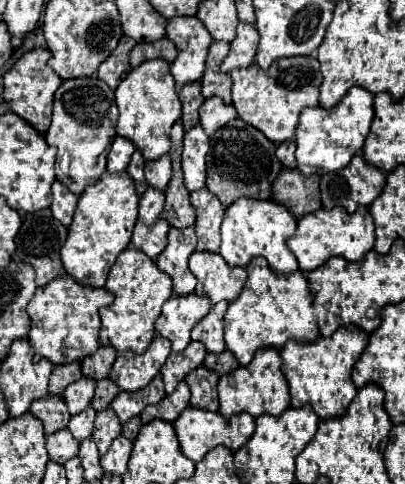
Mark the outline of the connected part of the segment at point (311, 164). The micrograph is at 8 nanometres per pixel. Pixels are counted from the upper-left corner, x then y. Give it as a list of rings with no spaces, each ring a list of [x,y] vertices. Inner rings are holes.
[[[355,86],[337,106],[331,110],[325,108],[305,108],[299,116],[295,142],[297,142],[297,168],[309,176],[309,174],[325,174],[341,170],[349,164],[349,160],[355,156],[355,152],[363,146],[369,126],[373,122],[373,94]]]

